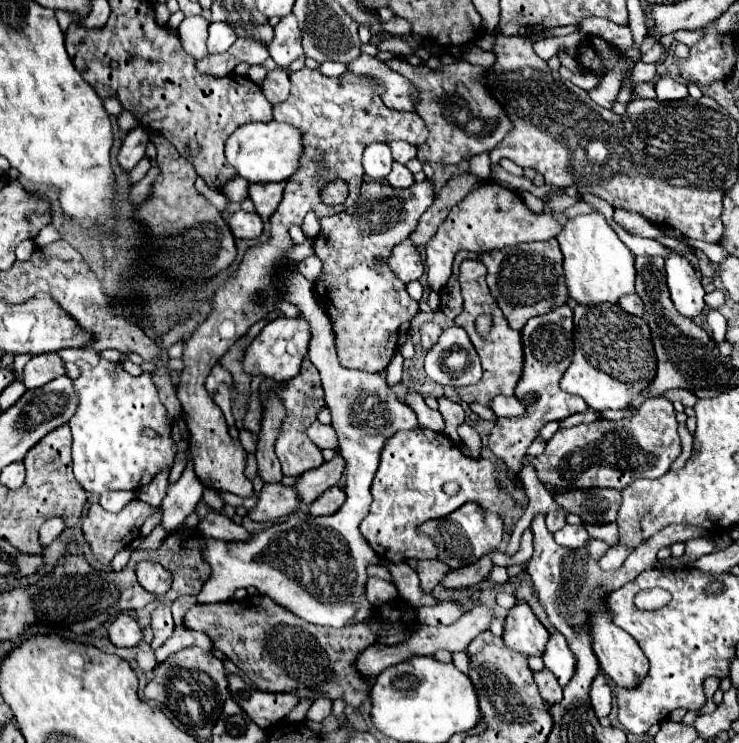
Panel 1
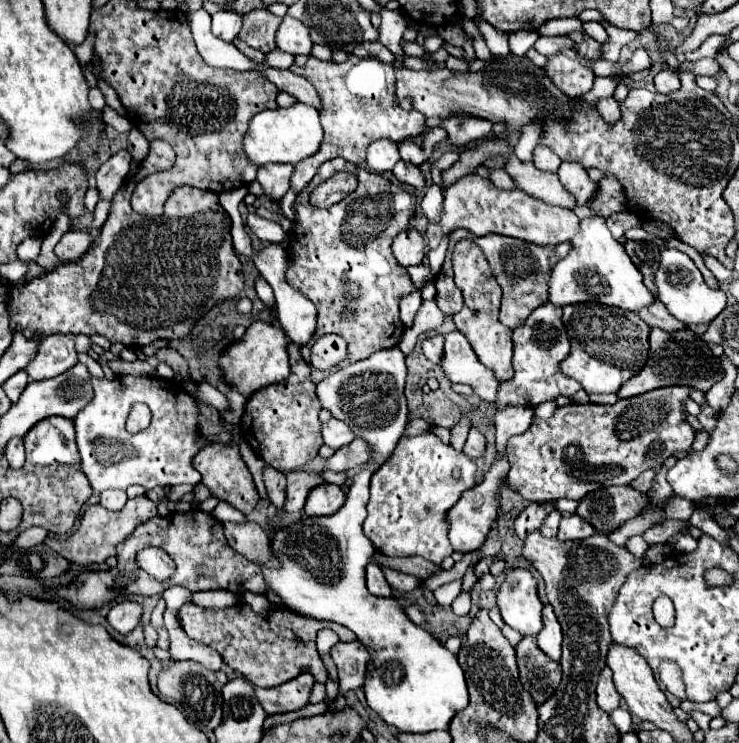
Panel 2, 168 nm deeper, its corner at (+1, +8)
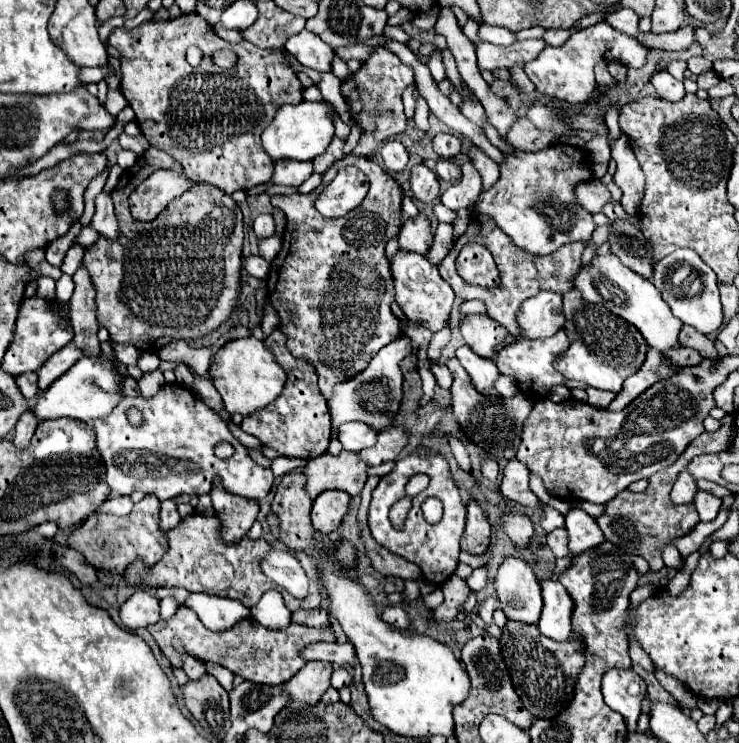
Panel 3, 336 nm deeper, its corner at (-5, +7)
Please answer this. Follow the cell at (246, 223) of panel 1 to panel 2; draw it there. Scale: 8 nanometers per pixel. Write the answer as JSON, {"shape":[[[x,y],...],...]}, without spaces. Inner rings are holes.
{"shape":[[[250,212],[248,214],[248,220],[246,220],[248,228],[260,238],[260,240],[270,240],[270,242],[282,242],[282,238],[286,236],[284,230],[276,224],[276,222],[270,222],[262,216],[258,216],[256,212]]]}

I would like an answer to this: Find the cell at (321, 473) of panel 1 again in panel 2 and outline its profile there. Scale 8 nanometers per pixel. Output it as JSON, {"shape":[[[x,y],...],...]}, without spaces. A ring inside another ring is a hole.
{"shape":[[[356,438],[352,440],[352,444],[346,444],[342,448],[338,448],[334,452],[334,456],[330,456],[326,460],[326,468],[332,472],[346,472],[346,470],[354,470],[358,466],[364,466],[366,460],[370,456],[370,448],[364,440]]]}

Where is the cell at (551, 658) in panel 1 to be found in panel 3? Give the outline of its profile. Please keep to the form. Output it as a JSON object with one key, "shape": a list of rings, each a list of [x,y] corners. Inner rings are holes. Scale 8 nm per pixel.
{"shape":[[[556,579],[540,581],[540,587],[544,609],[538,627],[546,637],[554,641],[566,641],[572,633],[572,597],[568,597],[568,591]]]}

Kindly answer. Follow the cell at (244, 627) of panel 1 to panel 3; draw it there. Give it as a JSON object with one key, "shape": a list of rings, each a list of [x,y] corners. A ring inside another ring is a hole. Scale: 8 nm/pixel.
{"shape":[[[180,605],[168,621],[160,619],[156,625],[148,627],[148,631],[152,633],[152,637],[156,639],[156,643],[162,649],[162,653],[170,659],[170,663],[176,669],[182,669],[184,665],[180,661],[180,653],[172,645],[174,637],[180,639],[184,651],[190,657],[196,657],[204,663],[212,661],[216,665],[226,667],[228,671],[232,671],[234,675],[238,675],[242,679],[262,683],[262,685],[282,685],[288,679],[292,679],[294,673],[300,671],[306,663],[300,657],[300,649],[306,647],[308,643],[336,641],[332,629],[310,629],[310,627],[292,623],[290,627],[286,627],[282,631],[272,631],[272,629],[262,627],[254,619],[244,619],[244,621],[240,621],[238,625],[234,625],[232,629],[228,629],[224,633],[212,633],[202,625],[202,621],[196,617],[196,613],[192,609],[188,609],[186,605]]]}

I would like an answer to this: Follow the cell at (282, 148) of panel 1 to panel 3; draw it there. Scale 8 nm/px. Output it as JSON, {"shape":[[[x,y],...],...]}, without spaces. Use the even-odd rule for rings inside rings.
{"shape":[[[300,103],[300,105],[284,105],[276,111],[274,121],[264,129],[262,133],[262,145],[264,151],[276,161],[276,159],[298,159],[308,161],[326,151],[334,137],[334,121],[332,121],[334,109],[330,103]]]}

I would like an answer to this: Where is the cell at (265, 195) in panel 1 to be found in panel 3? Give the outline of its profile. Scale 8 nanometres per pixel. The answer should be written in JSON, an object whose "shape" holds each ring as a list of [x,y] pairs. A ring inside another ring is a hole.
{"shape":[[[276,161],[272,181],[276,185],[300,187],[312,175],[312,161]]]}

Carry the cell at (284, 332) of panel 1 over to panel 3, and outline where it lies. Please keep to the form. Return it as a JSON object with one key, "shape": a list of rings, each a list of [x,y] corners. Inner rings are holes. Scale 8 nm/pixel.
{"shape":[[[256,337],[246,339],[234,339],[226,343],[216,355],[208,369],[212,385],[222,397],[224,409],[234,415],[252,415],[256,409],[262,409],[264,405],[272,403],[284,389],[286,373],[284,369],[274,361],[274,355],[264,347],[264,341]]]}

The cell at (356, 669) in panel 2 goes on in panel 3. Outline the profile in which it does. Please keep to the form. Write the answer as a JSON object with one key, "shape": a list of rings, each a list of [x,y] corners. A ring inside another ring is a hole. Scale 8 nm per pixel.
{"shape":[[[318,641],[318,643],[310,643],[306,645],[302,651],[304,661],[328,661],[328,663],[336,663],[336,665],[352,665],[356,659],[356,651],[352,643],[326,643],[326,641]]]}

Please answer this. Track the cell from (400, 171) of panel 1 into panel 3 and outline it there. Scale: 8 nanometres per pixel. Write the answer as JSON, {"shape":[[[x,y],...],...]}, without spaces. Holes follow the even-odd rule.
{"shape":[[[426,165],[412,167],[412,193],[422,203],[432,203],[440,193],[440,179],[434,171],[430,171]]]}

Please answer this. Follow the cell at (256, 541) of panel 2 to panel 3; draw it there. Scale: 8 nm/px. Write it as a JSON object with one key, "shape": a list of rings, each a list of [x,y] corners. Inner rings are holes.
{"shape":[[[274,547],[262,563],[262,571],[282,589],[286,589],[292,597],[296,599],[304,599],[310,593],[310,585],[308,585],[308,577],[302,569],[302,565],[298,563],[298,559],[282,549],[282,547]]]}

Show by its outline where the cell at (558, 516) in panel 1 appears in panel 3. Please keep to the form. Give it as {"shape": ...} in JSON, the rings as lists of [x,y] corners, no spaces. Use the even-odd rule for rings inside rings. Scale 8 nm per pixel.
{"shape":[[[556,529],[552,533],[548,533],[548,547],[552,549],[552,553],[556,557],[566,557],[568,551],[568,535],[566,529]]]}

